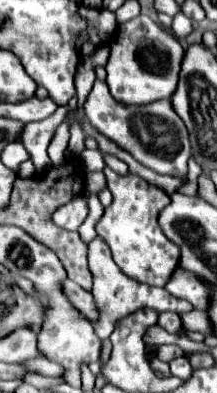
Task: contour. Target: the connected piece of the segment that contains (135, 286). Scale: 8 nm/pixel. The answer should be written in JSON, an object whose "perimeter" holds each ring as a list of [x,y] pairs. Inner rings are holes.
{"perimeter":[[[99,235],[89,243],[89,269],[91,269],[91,273],[93,273],[93,286],[95,286],[91,291],[93,299],[95,299],[93,303],[95,303],[97,311],[99,311],[99,319],[93,321],[91,325],[93,325],[93,329],[95,329],[95,335],[97,335],[101,341],[109,339],[109,335],[111,335],[115,323],[117,323],[121,317],[133,313],[135,309],[151,307],[151,309],[155,309],[155,311],[159,311],[159,313],[163,313],[163,311],[183,313],[183,311],[191,311],[191,309],[193,309],[193,305],[191,305],[189,301],[179,299],[179,297],[171,295],[169,291],[165,291],[165,289],[161,289],[161,287],[143,285],[143,283],[137,283],[137,281],[133,281],[131,277],[119,273],[119,267],[115,265],[115,261],[113,261],[113,257],[111,257],[111,249],[107,247],[107,243],[105,243]]]}

